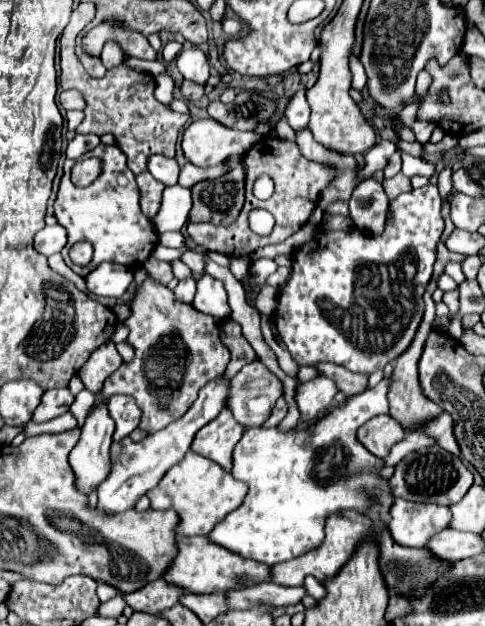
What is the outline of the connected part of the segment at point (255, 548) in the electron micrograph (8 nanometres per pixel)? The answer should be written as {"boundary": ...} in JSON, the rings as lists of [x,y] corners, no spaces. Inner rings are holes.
{"boundary":[[[381,380],[375,388],[363,394],[351,396],[343,406],[335,406],[333,410],[329,410],[323,418],[319,418],[315,424],[311,424],[305,430],[289,430],[289,432],[281,432],[279,428],[245,430],[243,438],[239,440],[233,452],[231,474],[237,480],[247,482],[249,492],[243,504],[237,510],[233,510],[225,520],[221,520],[217,528],[213,528],[209,538],[215,544],[229,548],[231,552],[237,552],[245,558],[253,558],[253,560],[273,566],[277,562],[297,558],[317,548],[325,538],[325,520],[327,516],[335,512],[353,510],[353,512],[371,514],[377,518],[389,516],[393,494],[389,488],[389,480],[381,478],[383,462],[381,458],[367,452],[365,446],[359,446],[359,440],[355,438],[357,428],[365,424],[365,420],[369,420],[371,416],[389,412],[387,388],[389,388],[389,382]]]}

